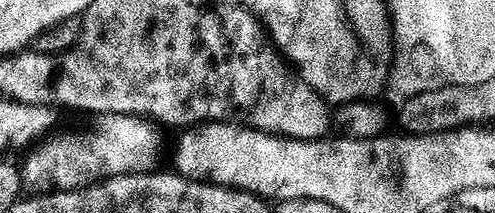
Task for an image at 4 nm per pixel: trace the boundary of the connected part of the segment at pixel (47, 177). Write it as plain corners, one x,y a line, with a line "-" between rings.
100,113
96,121
98,133
94,129
78,129
75,133
62,133
51,141
38,143
43,145
35,144
29,150
31,153
27,155
22,171
20,167
21,180
23,177
28,184
38,185
34,187
76,189
97,182
99,178
149,173
157,166
154,164
158,161
159,130
155,122
135,113

